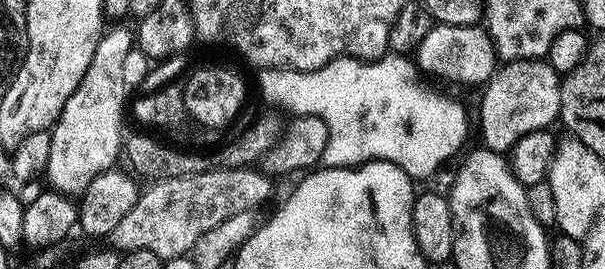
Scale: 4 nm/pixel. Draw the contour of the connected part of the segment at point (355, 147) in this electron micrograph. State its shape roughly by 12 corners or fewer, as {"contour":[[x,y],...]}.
{"contour":[[415,61],[264,68],[270,105],[324,121],[328,168],[419,180],[468,138]]}

